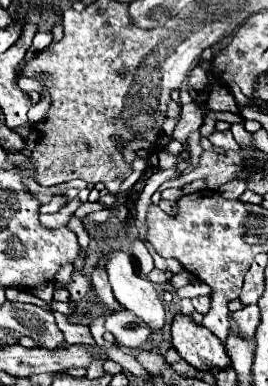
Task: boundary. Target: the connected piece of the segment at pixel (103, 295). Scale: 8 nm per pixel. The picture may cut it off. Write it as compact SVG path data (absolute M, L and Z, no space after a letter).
M96 267L92 271L92 285L94 285L94 293L98 297L98 301L108 309L108 311L120 311L122 305L118 305L118 301L114 301L114 293L110 289L110 281L108 281L108 273L106 269Z

